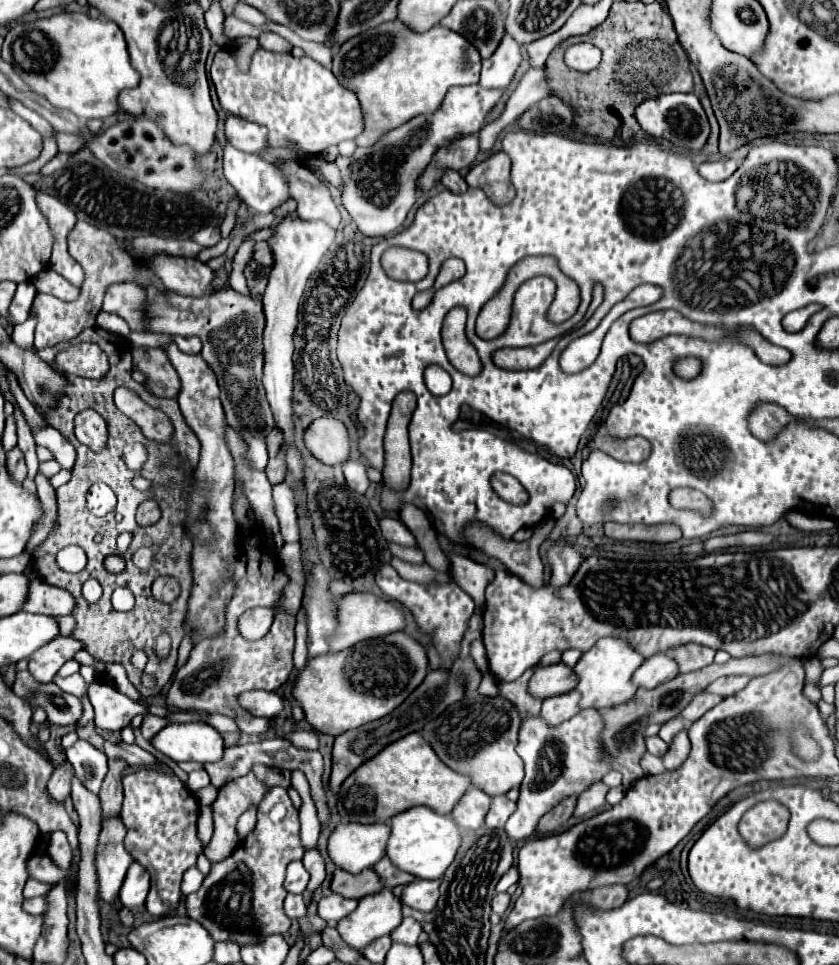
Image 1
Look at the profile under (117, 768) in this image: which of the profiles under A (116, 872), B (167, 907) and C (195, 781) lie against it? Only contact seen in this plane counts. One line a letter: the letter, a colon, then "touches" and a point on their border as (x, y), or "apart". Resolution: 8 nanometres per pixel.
A: touches (111, 818)
B: touches (123, 794)
C: apart

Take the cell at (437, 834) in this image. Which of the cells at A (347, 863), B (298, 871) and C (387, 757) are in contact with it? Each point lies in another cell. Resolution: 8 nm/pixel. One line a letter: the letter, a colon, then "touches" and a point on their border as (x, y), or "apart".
A: touches (388, 838)
B: apart
C: touches (419, 805)

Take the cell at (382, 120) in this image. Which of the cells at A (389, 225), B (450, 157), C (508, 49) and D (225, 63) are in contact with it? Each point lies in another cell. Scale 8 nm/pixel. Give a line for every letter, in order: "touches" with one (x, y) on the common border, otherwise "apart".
A: touches (418, 115)
B: apart
C: touches (480, 71)
D: touches (356, 97)

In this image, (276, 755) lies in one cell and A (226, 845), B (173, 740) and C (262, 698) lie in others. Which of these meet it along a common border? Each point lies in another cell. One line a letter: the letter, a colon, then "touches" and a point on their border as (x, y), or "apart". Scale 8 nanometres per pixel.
A: touches (235, 779)
B: touches (216, 761)
C: apart

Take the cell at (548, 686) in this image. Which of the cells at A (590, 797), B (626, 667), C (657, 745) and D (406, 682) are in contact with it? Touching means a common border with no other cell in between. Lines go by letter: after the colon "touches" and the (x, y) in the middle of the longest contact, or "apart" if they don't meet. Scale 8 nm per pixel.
A: apart
B: touches (577, 676)
C: apart
D: apart

